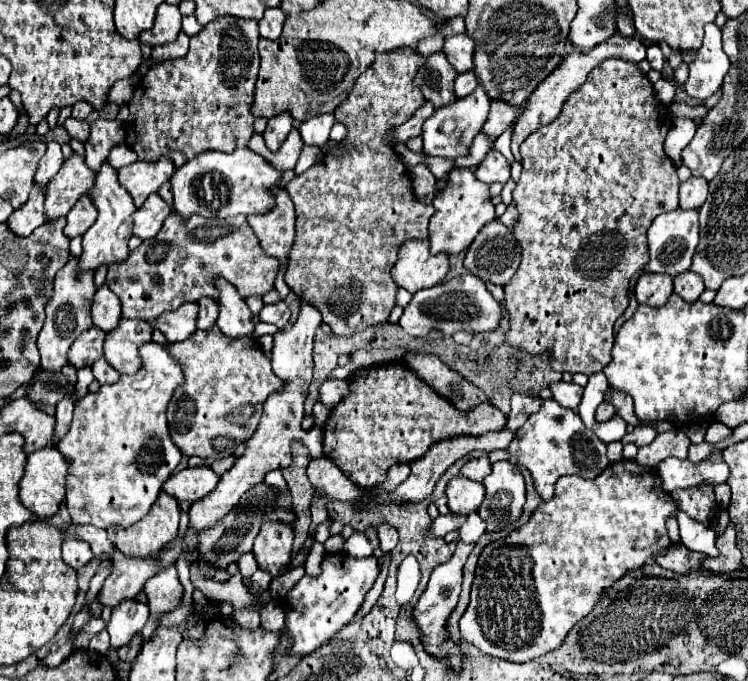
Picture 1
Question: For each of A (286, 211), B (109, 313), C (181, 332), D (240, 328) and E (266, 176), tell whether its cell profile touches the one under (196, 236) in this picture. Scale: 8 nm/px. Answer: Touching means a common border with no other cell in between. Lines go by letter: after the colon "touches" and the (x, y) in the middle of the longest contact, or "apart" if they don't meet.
A: touches (264, 250)
B: touches (115, 296)
C: touches (173, 310)
D: touches (230, 283)
E: touches (209, 217)

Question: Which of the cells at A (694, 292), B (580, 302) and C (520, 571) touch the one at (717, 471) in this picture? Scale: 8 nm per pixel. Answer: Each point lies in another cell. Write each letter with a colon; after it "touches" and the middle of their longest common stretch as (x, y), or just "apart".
A: apart
B: apart
C: touches (661, 481)

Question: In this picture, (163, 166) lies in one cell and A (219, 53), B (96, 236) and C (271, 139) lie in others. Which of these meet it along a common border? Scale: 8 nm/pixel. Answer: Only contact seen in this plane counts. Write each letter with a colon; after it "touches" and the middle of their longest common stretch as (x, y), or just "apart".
A: touches (158, 158)
B: touches (126, 189)
C: apart

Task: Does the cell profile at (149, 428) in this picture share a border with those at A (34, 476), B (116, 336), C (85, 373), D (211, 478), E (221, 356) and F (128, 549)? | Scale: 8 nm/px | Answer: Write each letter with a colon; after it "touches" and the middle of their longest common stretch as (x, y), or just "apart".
A: touches (67, 470)
B: touches (139, 358)
C: touches (81, 399)
D: touches (167, 479)
E: touches (171, 397)
F: touches (140, 518)

